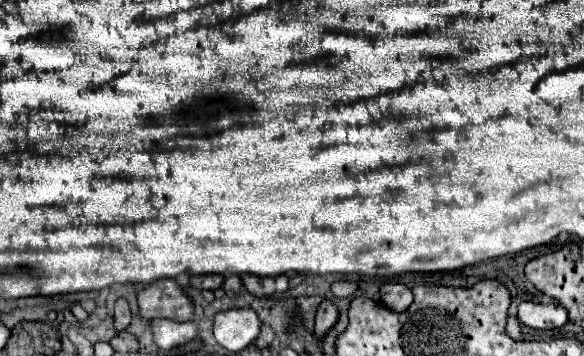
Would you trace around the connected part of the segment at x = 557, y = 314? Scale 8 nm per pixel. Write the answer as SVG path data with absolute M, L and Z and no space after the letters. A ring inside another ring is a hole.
M522 302L518 306L518 320L530 328L548 330L560 328L568 322L568 312L564 306L552 304L536 304L536 302Z

